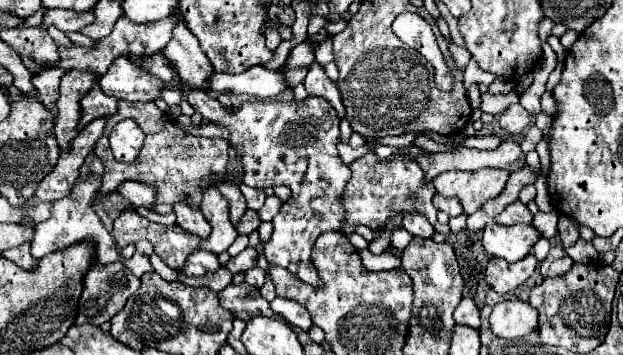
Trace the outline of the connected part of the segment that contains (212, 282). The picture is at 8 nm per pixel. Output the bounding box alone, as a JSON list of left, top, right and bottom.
[180,267,232,291]

